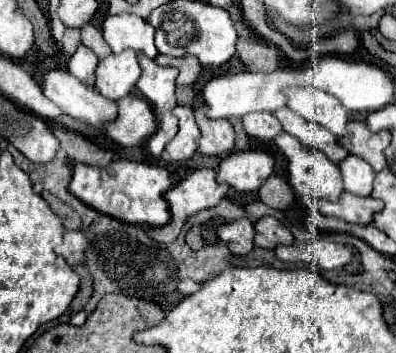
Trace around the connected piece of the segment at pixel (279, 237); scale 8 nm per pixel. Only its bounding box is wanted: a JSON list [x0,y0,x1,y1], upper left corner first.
[255,217,293,249]

